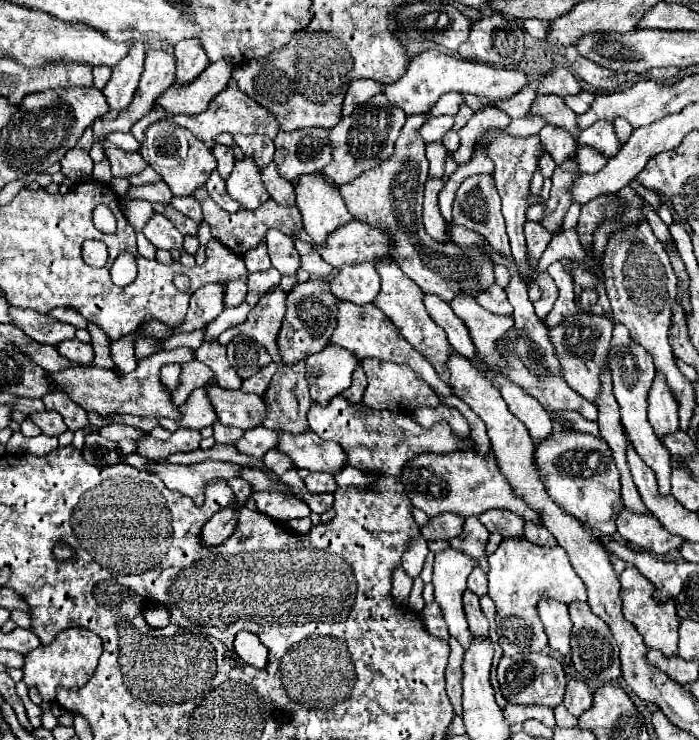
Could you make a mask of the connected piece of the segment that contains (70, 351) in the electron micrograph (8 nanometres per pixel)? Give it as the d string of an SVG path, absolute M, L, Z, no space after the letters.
M76 338L64 340L64 342L62 342L60 346L56 346L56 348L58 348L58 352L60 352L64 358L68 358L68 360L72 360L72 362L92 364L92 360L94 360L94 348L92 348L90 344L84 344L84 342L76 340Z

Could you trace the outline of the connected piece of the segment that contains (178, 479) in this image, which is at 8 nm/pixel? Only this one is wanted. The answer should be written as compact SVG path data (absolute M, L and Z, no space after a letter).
M146 460L146 468L148 468L148 472L158 474L168 488L174 488L174 490L190 496L198 508L204 502L202 488L208 480L220 478L222 470L230 470L230 478L238 478L240 470L242 470L240 464L214 462L214 460L206 460L206 462L198 462L198 464L190 464L190 466Z

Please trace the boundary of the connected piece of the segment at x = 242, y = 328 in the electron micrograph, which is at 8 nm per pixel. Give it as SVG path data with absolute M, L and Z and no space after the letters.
M274 288L272 292L268 292L268 296L264 296L264 300L260 300L260 304L256 304L250 310L248 320L252 320L252 326L248 322L234 326L234 328L222 332L218 336L218 342L222 346L226 346L232 340L232 336L236 336L236 334L254 334L254 336L264 334L264 348L272 356L272 362L282 366L284 362L278 352L276 338L278 338L278 330L284 320L284 312L286 312L286 294L280 288Z

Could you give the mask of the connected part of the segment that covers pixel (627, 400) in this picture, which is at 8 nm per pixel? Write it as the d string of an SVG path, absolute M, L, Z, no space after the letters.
M614 324L614 334L612 334L612 344L610 344L610 356L608 356L608 364L612 370L612 380L614 380L614 396L620 404L620 414L622 414L622 426L632 442L632 446L636 448L638 456L644 458L644 462L654 470L656 478L658 478L658 488L660 494L670 494L670 464L668 464L668 456L670 452L662 446L662 442L658 440L658 436L654 434L646 412L648 412L648 388L652 386L652 380L656 376L656 368L652 362L652 356L648 354L648 350L640 344L636 344L630 338L628 328L624 328L622 324Z

